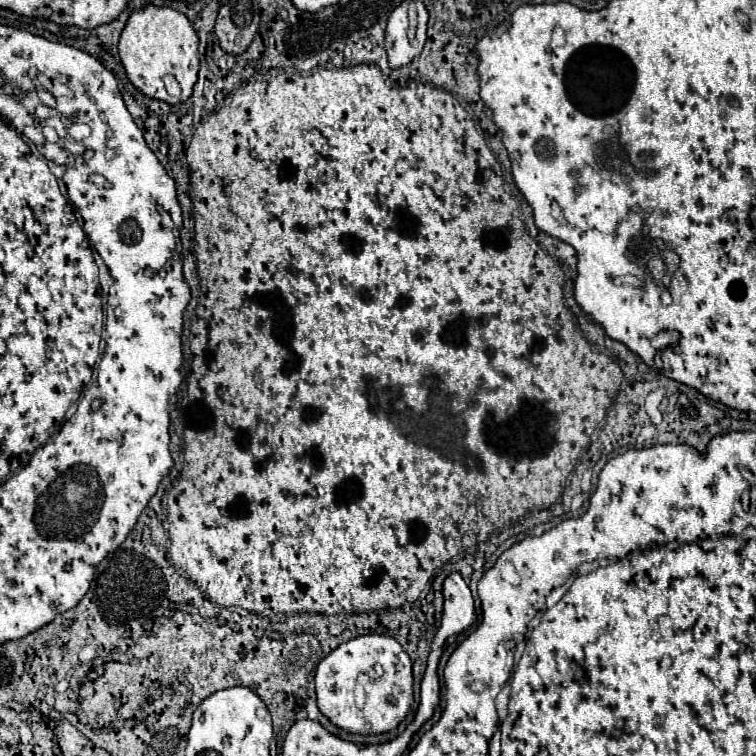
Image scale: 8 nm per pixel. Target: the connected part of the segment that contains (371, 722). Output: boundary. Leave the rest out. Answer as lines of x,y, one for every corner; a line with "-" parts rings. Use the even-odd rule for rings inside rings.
360,635
350,639
348,643
342,643
336,647
330,655
326,655
318,669
316,669
316,697
320,711
342,731
358,733
358,735
376,735
392,731
400,725
400,721
406,719
410,705
414,701
414,681
412,673
412,661
406,651
400,647
400,643
388,635
-
356,675
370,675
370,681
366,683
366,703
362,709
356,707

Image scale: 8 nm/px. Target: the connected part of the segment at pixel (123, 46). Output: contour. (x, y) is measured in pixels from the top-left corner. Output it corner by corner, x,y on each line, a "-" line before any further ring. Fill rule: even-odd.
148,5
134,11
120,35
118,43
120,61
126,69
128,81
146,97
164,101
168,105
178,105
192,95
194,83
198,81
198,35
186,15
170,9
170,7
156,7
-
162,75
174,75
182,87
180,97
170,97
164,89

